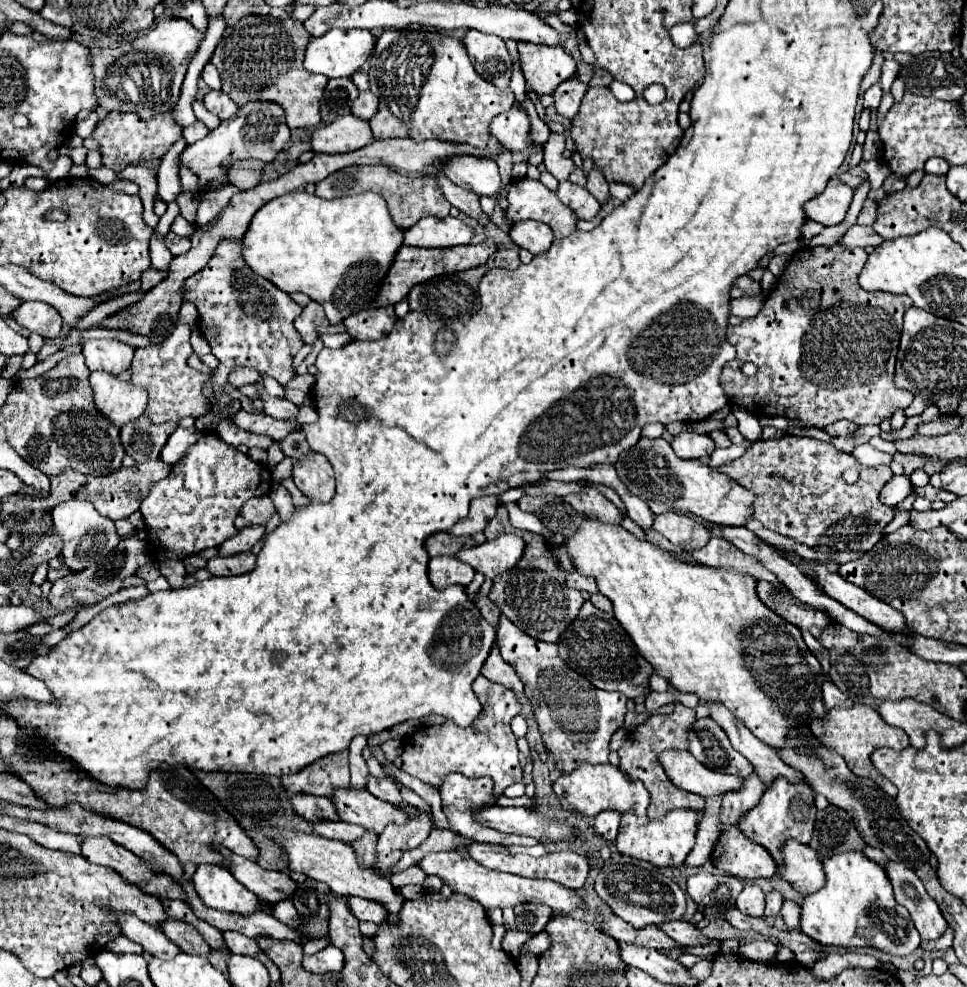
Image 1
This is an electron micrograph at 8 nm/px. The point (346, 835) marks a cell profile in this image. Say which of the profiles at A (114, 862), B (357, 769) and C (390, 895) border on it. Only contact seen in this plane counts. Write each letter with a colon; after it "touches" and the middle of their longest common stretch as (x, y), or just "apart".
A: apart
B: apart
C: touches (329, 838)

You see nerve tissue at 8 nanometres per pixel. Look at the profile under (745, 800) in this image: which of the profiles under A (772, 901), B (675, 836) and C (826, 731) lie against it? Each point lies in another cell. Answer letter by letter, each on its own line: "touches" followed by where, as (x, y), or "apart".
A: apart
B: apart
C: apart

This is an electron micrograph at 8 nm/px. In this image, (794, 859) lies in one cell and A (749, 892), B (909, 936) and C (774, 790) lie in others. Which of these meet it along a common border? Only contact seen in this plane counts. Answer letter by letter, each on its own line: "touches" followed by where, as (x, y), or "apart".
A: apart
B: touches (824, 879)
C: touches (783, 843)

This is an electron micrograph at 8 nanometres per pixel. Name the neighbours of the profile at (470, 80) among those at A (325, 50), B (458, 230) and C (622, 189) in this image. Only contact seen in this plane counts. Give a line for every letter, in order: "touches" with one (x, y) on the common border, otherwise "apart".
A: touches (373, 50)
B: apart
C: apart

